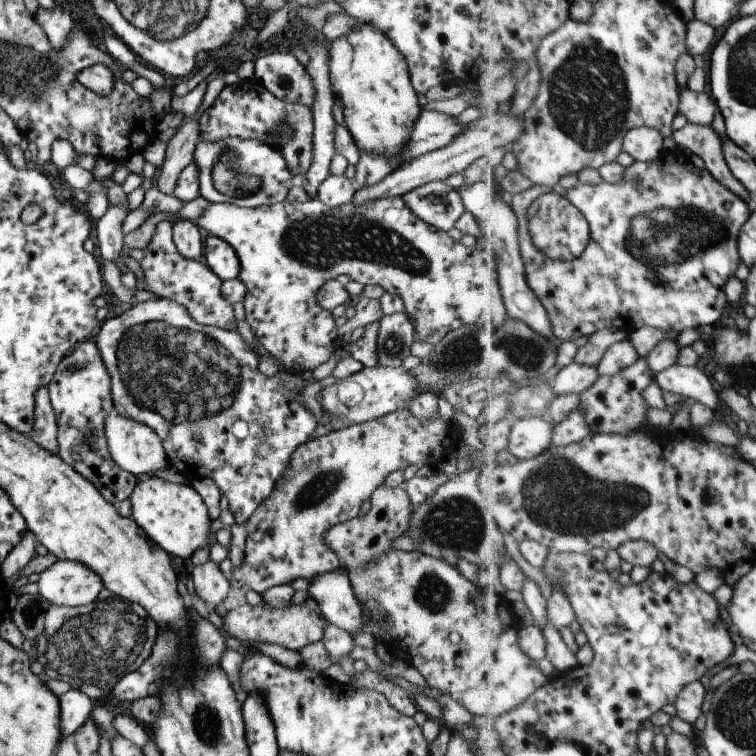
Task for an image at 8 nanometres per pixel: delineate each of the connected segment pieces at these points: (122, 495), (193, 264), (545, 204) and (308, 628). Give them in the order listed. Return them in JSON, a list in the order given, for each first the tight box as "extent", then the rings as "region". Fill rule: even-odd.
[{"extent":[47,338,138,506],"region":[[[94,338],[82,341],[62,359],[47,388],[58,426],[60,458],[94,484],[109,503],[118,506],[126,498],[129,499],[138,478],[120,470],[108,448],[104,424],[108,414],[115,410],[112,380],[104,368]]]},{"extent":[140,221,237,330],"region":[[[162,221],[154,236],[144,251],[144,258],[140,260],[144,272],[144,288],[154,292],[158,299],[170,299],[186,308],[190,316],[201,325],[214,326],[226,330],[237,330],[237,320],[234,318],[233,304],[224,300],[222,296],[222,279],[212,272],[207,264],[200,260],[188,260],[182,256],[173,241],[173,225]]]},{"extent":[529,192,592,261],"region":[[[550,192],[534,202],[529,212],[529,230],[534,244],[554,260],[573,261],[586,252],[592,242],[592,228],[586,215],[569,198]]]},{"extent":[219,603,326,652],"region":[[[247,603],[226,612],[222,616],[222,628],[219,631],[227,636],[240,638],[246,643],[278,644],[299,652],[311,642],[322,641],[324,630],[326,630],[326,618],[323,613],[318,614],[303,604],[293,608],[273,609],[267,606],[252,606]]]}]

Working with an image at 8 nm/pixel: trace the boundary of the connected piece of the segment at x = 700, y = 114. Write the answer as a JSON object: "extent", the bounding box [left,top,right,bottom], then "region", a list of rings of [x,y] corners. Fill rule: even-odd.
{"extent":[680,89,721,125],"region":[[[690,89],[681,95],[680,113],[685,114],[690,123],[711,125],[716,110],[721,111],[716,100],[712,100],[708,92],[694,92]]]}

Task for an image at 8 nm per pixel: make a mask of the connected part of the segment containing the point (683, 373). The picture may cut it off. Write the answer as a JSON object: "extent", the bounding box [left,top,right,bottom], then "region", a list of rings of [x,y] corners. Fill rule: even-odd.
{"extent":[657,365,721,408],"region":[[[697,365],[671,366],[657,375],[657,383],[663,391],[694,398],[713,408],[721,400],[716,382]]]}

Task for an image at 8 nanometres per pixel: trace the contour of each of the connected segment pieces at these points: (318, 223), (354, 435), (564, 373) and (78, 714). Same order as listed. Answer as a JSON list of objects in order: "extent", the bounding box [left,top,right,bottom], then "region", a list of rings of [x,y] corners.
[{"extent":[194,197,511,375],"region":[[[402,197],[382,198],[374,200],[374,202],[368,202],[368,204],[362,204],[362,206],[358,206],[354,202],[348,202],[348,204],[336,207],[326,206],[318,198],[308,199],[303,203],[290,202],[286,199],[278,204],[260,207],[239,207],[230,203],[212,203],[206,206],[202,216],[195,220],[194,223],[200,226],[202,230],[206,230],[208,234],[225,240],[234,248],[234,252],[237,252],[238,260],[242,266],[237,279],[244,283],[247,290],[246,298],[243,300],[245,321],[248,322],[252,332],[255,334],[255,338],[260,340],[262,348],[268,352],[269,356],[278,360],[281,363],[281,367],[286,371],[293,372],[294,374],[309,375],[320,364],[327,362],[334,352],[344,347],[345,341],[338,336],[339,328],[334,323],[335,318],[332,316],[332,312],[322,308],[317,303],[318,292],[320,292],[322,285],[330,279],[335,279],[340,274],[346,274],[353,281],[363,283],[365,286],[380,284],[380,286],[384,286],[386,293],[399,296],[404,303],[405,312],[413,322],[416,338],[433,345],[440,342],[448,332],[458,330],[458,328],[463,326],[479,327],[484,330],[485,334],[493,334],[495,331],[504,328],[506,322],[511,317],[502,290],[500,262],[496,249],[493,252],[489,252],[488,249],[482,246],[483,239],[481,233],[473,233],[470,241],[453,240],[447,231],[440,230],[424,222],[424,220],[416,218],[412,214],[412,210],[406,206],[406,202],[404,202]]]},{"extent":[229,408,468,593],"region":[[[404,408],[371,421],[330,430],[323,436],[312,436],[294,450],[290,466],[276,480],[270,498],[262,500],[262,504],[258,505],[245,522],[248,536],[246,536],[244,560],[239,568],[232,571],[232,580],[229,583],[234,588],[250,586],[253,591],[262,593],[274,586],[290,585],[290,582],[294,582],[296,578],[310,581],[314,576],[342,567],[338,556],[326,546],[324,532],[340,522],[356,518],[360,506],[392,472],[404,471],[413,464],[442,466],[444,461],[459,453],[460,441],[466,435],[468,435],[467,429],[453,429],[440,418],[438,411],[434,412],[430,420],[418,420],[407,408]]]},{"extent":[553,362,602,397],"region":[[[572,362],[557,374],[553,383],[554,392],[564,397],[566,394],[582,394],[592,388],[602,378],[600,366]]]},{"extent":[59,689,92,737],"region":[[[70,689],[59,698],[60,700],[60,728],[62,737],[70,736],[84,726],[86,718],[92,712],[92,700],[80,689]]]}]

